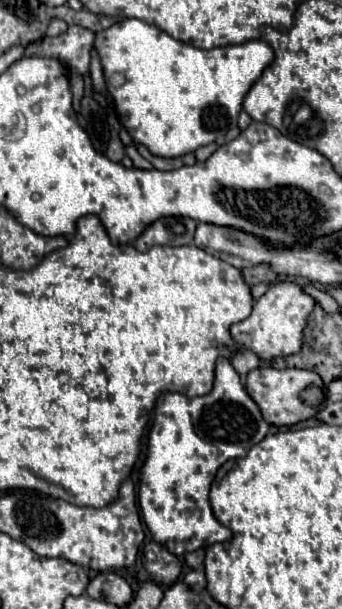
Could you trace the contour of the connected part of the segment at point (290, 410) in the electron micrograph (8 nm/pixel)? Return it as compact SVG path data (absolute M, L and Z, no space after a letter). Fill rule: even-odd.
M273 367L253 369L247 375L247 381L245 381L245 387L247 387L251 399L259 405L259 409L263 413L263 419L267 423L271 423L271 425L277 425L277 427L283 427L283 425L291 427L291 425L297 425L297 423L301 423L305 419L315 417L318 409L307 407L301 401L301 397L299 397L301 391L307 385L319 385L319 387L323 387L323 381L313 371L303 371L303 369L273 369Z

